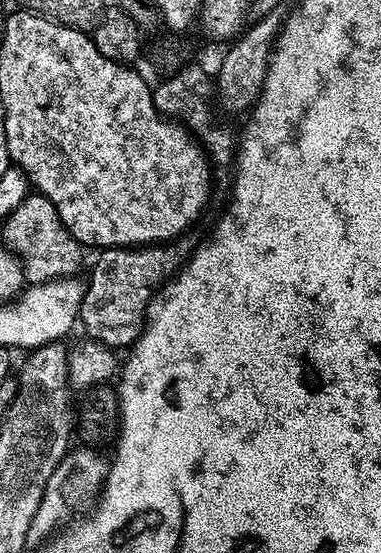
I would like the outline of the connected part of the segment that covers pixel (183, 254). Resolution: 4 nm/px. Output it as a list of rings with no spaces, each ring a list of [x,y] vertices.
[[[179,238],[161,246],[101,249],[82,294],[80,324],[86,327],[85,335],[114,350],[133,345],[147,327],[148,313],[156,293],[190,258],[191,245],[184,241]]]

